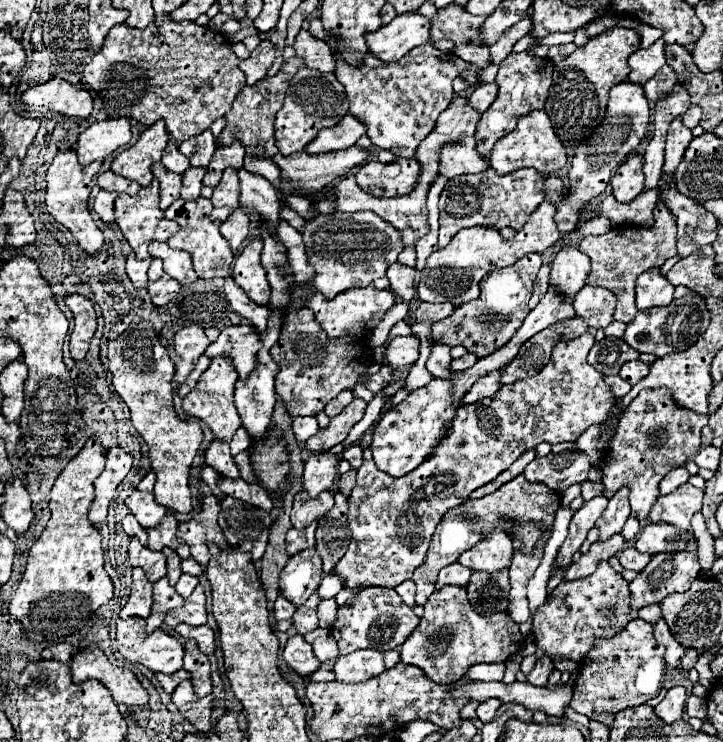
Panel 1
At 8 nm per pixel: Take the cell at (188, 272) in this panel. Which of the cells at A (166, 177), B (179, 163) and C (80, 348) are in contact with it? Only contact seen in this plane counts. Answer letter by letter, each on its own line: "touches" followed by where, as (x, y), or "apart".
A: apart
B: apart
C: apart

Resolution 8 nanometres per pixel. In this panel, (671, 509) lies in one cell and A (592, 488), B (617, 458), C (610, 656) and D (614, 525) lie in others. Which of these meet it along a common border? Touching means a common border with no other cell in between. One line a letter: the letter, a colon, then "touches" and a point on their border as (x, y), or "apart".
A: apart
B: touches (651, 506)
C: apart
D: apart

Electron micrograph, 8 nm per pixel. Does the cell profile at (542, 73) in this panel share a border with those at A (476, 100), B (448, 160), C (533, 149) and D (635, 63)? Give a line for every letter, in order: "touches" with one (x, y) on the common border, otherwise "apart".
A: touches (493, 100)
B: touches (477, 149)
C: touches (512, 129)
D: apart

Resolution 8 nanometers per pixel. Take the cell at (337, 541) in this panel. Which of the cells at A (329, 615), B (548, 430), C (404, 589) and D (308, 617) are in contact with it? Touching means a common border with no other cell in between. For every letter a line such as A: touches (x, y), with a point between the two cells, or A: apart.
A: apart
B: touches (349, 531)
C: apart
D: apart

